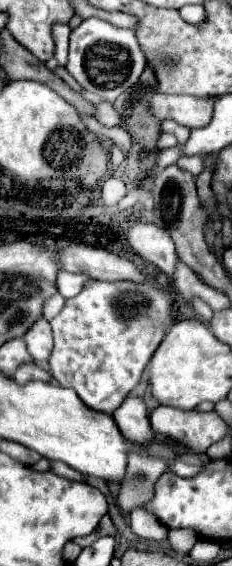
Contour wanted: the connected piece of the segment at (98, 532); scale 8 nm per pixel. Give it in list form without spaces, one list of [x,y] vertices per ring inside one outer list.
[[[105,514],[105,516],[101,518],[99,526],[97,526],[89,536],[85,536],[85,538],[75,538],[73,542],[79,544],[81,548],[85,548],[85,546],[91,546],[95,540],[99,540],[99,538],[103,538],[103,536],[113,536],[113,534],[115,534],[115,526],[113,526],[111,518]]]

